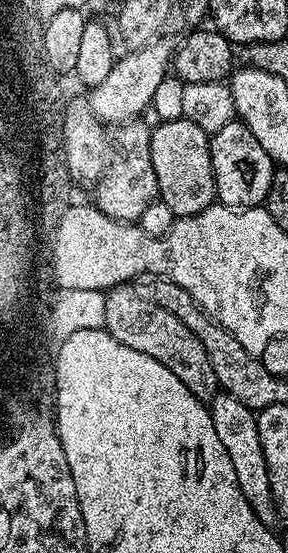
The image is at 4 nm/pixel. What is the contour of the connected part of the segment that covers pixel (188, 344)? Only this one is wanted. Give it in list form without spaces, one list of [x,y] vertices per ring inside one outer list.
[[[131,282],[110,289],[106,298],[103,328],[110,336],[117,338],[117,342],[138,350],[140,354],[149,354],[149,358],[157,358],[165,370],[173,370],[173,374],[189,386],[197,399],[210,402],[220,395],[217,374],[213,374],[213,365],[209,362],[209,354],[205,354],[205,346],[201,346],[197,334],[193,334],[181,318],[173,318],[169,310],[149,302],[149,298],[141,298],[138,287]]]

